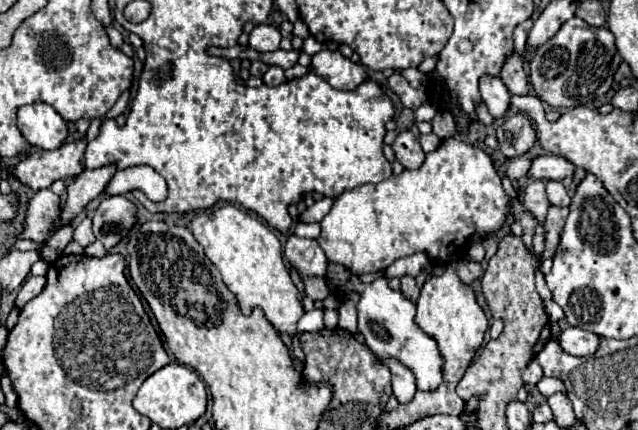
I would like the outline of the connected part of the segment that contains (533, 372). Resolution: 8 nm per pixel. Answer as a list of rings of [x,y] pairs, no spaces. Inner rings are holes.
[[[532,360],[532,362],[528,364],[526,372],[524,372],[524,382],[526,382],[526,384],[530,384],[530,386],[536,386],[542,378],[544,378],[544,374],[542,374],[540,364],[538,364],[536,360]]]

